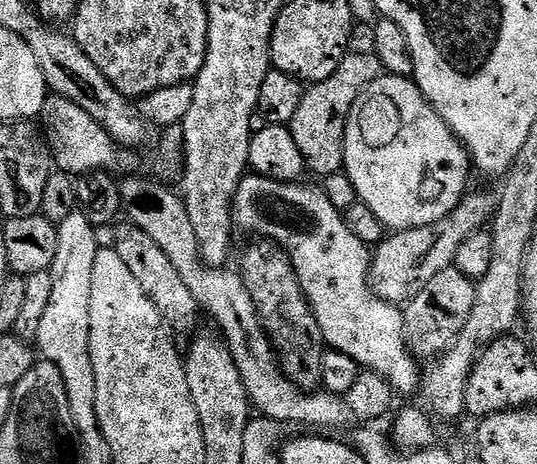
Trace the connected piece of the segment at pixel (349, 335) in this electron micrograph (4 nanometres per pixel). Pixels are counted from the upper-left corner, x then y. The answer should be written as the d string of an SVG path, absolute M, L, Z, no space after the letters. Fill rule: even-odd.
M248 173L241 180L241 184L235 193L235 203L231 206L231 212L235 216L236 227L238 227L240 231L244 230L247 234L255 234L251 236L254 236L256 239L275 242L282 250L284 250L284 252L287 253L289 260L293 264L293 268L297 272L297 280L305 292L307 302L311 306L311 311L313 311L317 316L317 324L323 333L324 343L326 343L332 351L343 353L345 356L351 357L364 371L372 374L380 374L380 376L391 385L391 389L395 391L396 395L403 396L403 394L411 394L415 389L418 391L421 386L421 374L419 378L419 367L421 367L421 362L414 356L414 354L411 353L407 344L404 311L400 309L398 305L381 300L377 297L377 295L375 295L374 290L371 288L371 263L373 261L372 251L361 241L361 239L357 237L357 235L354 234L353 231L351 231L346 217L344 217L341 211L339 211L339 209L330 202L326 189L319 187L318 190L315 186L301 185L302 184L275 182L273 179L263 178L262 175L257 173Z

